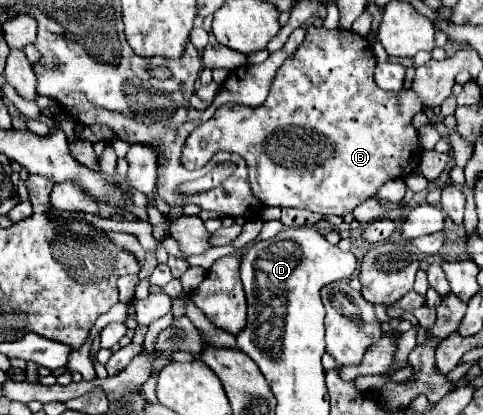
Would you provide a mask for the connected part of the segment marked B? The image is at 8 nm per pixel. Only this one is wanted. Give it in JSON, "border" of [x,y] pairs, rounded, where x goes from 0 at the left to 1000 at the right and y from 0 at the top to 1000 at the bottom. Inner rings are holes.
{"border":[[[634,67],[625,111],[576,169],[551,246],[534,260],[501,251],[464,251],[443,284],[410,299],[385,333],[377,395],[389,410],[418,405],[443,366],[497,371],[513,395],[522,467],[551,496],[629,501],[654,516],[712,520],[807,429],[845,424],[870,390],[874,357],[853,304],[853,280],[874,265],[865,231],[849,217],[799,222],[774,198],[778,140],[762,96],[725,72]]]}

